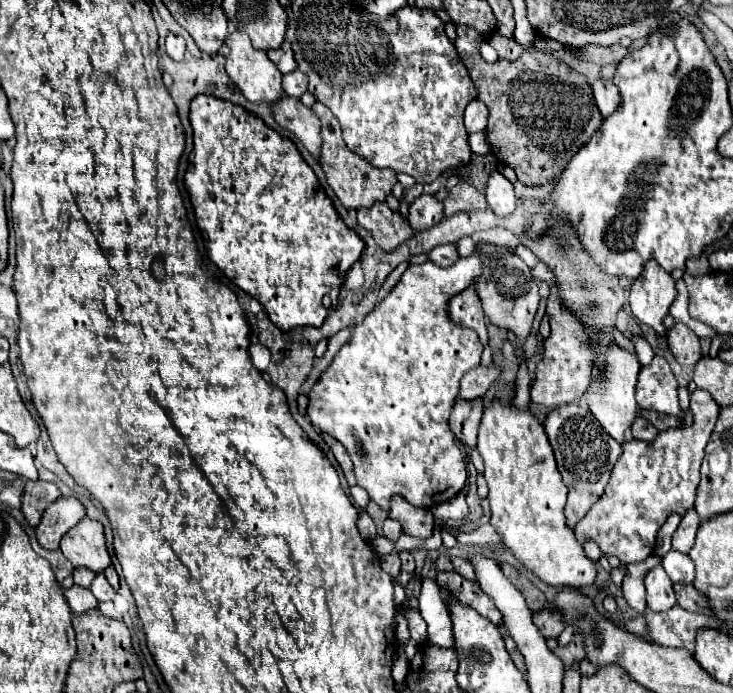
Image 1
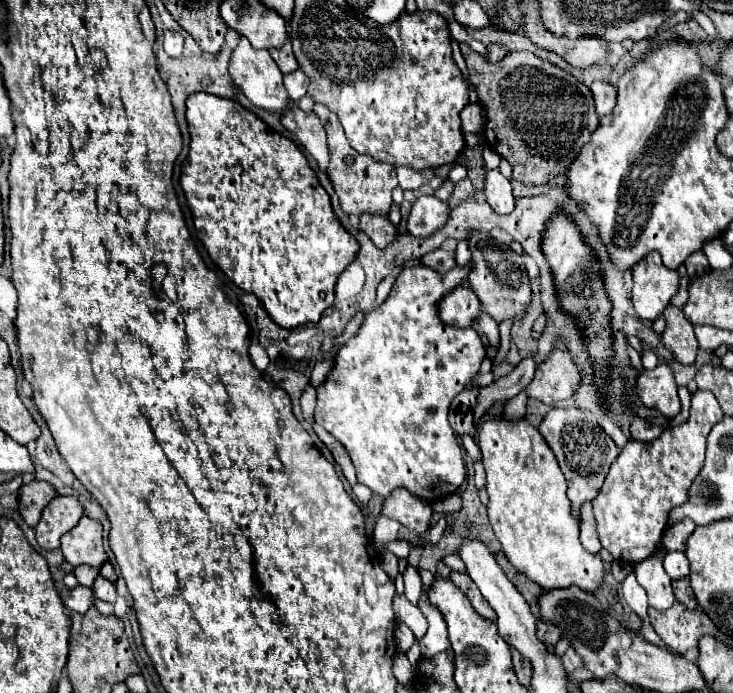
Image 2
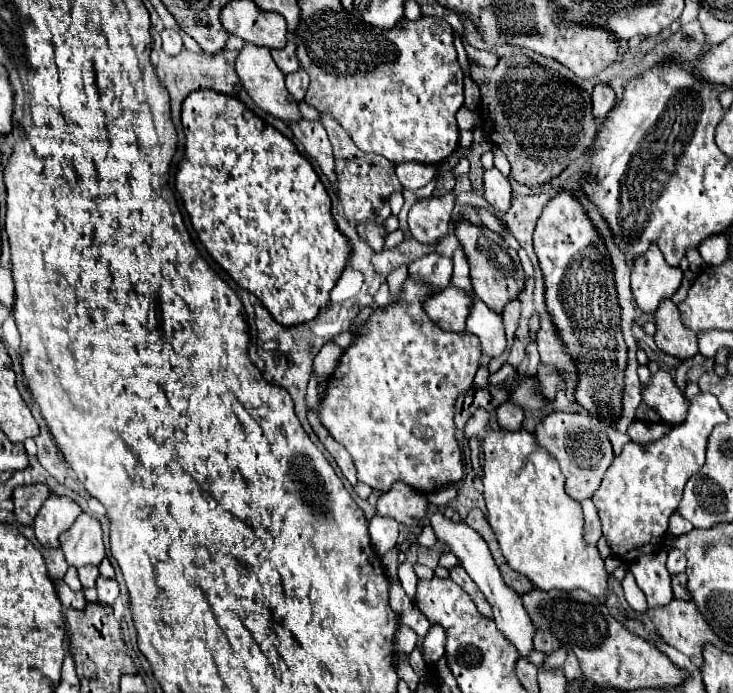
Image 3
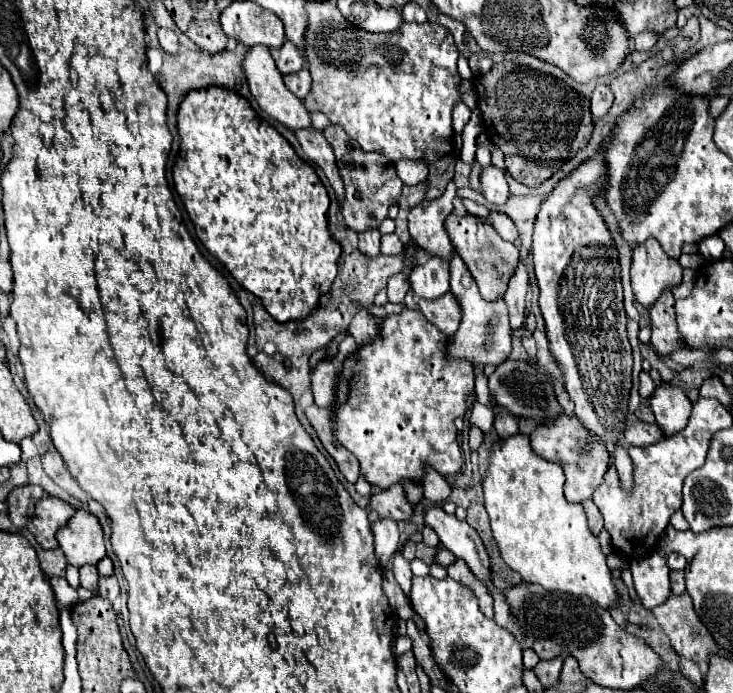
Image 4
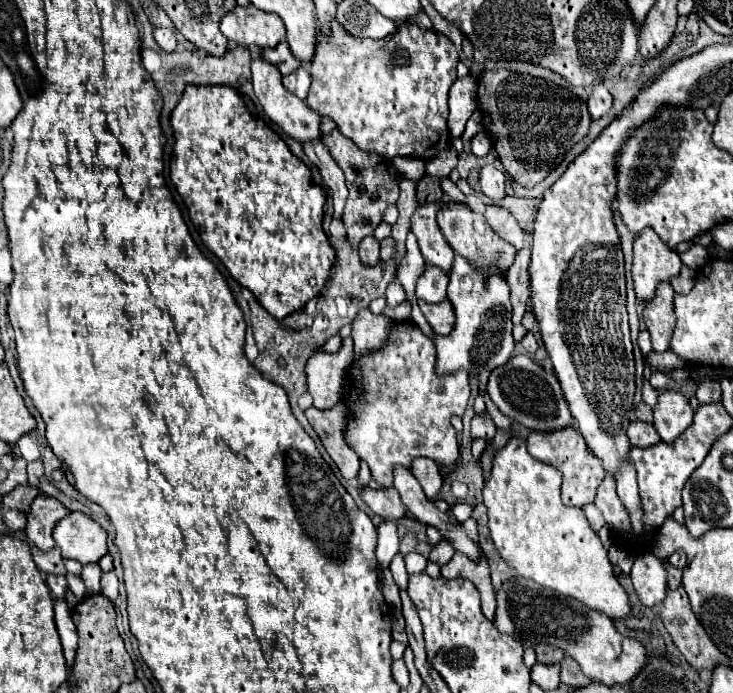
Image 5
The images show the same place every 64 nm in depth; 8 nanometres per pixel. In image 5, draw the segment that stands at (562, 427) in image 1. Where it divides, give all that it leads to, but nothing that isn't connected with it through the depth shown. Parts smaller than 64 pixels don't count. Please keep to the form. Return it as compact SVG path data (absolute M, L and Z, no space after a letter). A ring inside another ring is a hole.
M566 428L566 430L558 430L558 432L530 432L526 442L528 442L528 452L536 460L542 460L562 472L562 502L566 506L582 508L582 506L594 502L596 490L606 472L604 472L600 460L588 452L586 442L576 428Z

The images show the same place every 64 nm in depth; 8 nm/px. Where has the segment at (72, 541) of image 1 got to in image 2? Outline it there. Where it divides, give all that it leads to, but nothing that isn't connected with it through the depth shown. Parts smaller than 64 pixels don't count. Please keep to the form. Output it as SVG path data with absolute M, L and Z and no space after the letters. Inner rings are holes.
M82 516L80 522L62 536L62 552L74 568L82 564L100 568L108 560L102 544L102 524Z

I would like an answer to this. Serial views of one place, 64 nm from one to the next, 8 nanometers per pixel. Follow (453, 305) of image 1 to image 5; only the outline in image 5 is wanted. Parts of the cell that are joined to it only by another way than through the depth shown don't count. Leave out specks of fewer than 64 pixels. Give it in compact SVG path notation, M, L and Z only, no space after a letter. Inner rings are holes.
M418 300L418 306L422 310L422 314L426 316L428 324L432 326L432 330L436 334L446 336L452 326L454 326L454 312L452 312L452 304L448 300L440 302L440 304L428 304L424 300Z

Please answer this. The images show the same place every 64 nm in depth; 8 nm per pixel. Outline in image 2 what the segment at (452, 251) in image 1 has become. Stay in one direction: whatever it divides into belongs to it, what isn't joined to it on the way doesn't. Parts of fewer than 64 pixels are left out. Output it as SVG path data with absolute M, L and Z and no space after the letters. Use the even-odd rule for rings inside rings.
M434 250L434 252L428 252L428 254L424 254L420 258L420 266L428 266L434 272L444 274L444 272L450 272L456 266L456 262L454 262L454 254L442 252L442 250Z

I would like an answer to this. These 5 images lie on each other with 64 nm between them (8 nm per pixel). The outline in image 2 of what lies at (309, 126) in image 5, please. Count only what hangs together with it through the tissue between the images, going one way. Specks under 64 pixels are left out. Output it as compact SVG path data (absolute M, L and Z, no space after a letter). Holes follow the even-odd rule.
M240 38L240 44L232 52L228 70L230 70L230 76L234 78L234 82L242 88L242 92L254 106L272 110L276 114L284 114L292 106L292 100L288 98L288 92L282 82L284 76L282 76L280 68L276 66L276 62L272 60L272 56L268 54L268 50L256 50L256 48L252 48L252 44L246 38Z

